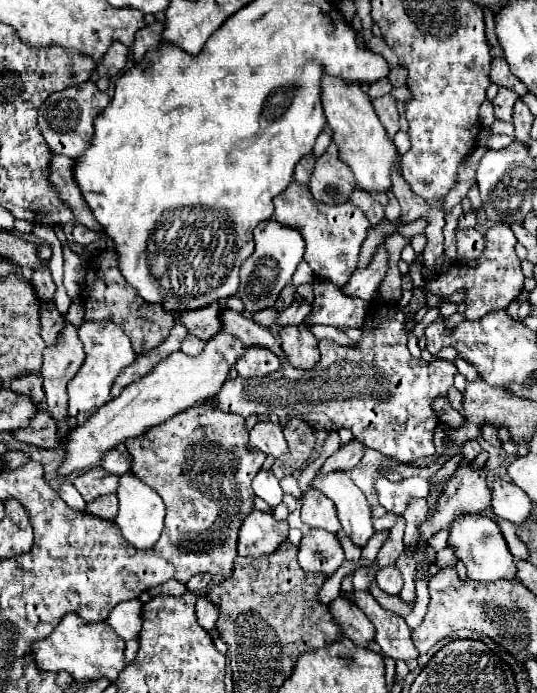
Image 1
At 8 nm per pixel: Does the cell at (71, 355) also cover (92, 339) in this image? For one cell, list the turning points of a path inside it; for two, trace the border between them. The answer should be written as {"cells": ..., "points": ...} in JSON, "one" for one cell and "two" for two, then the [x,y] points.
{"cells":"two","points":[[68,416],[68,412],[66,412],[68,407],[66,386],[79,372],[86,357],[84,345],[78,336],[78,328]]}

